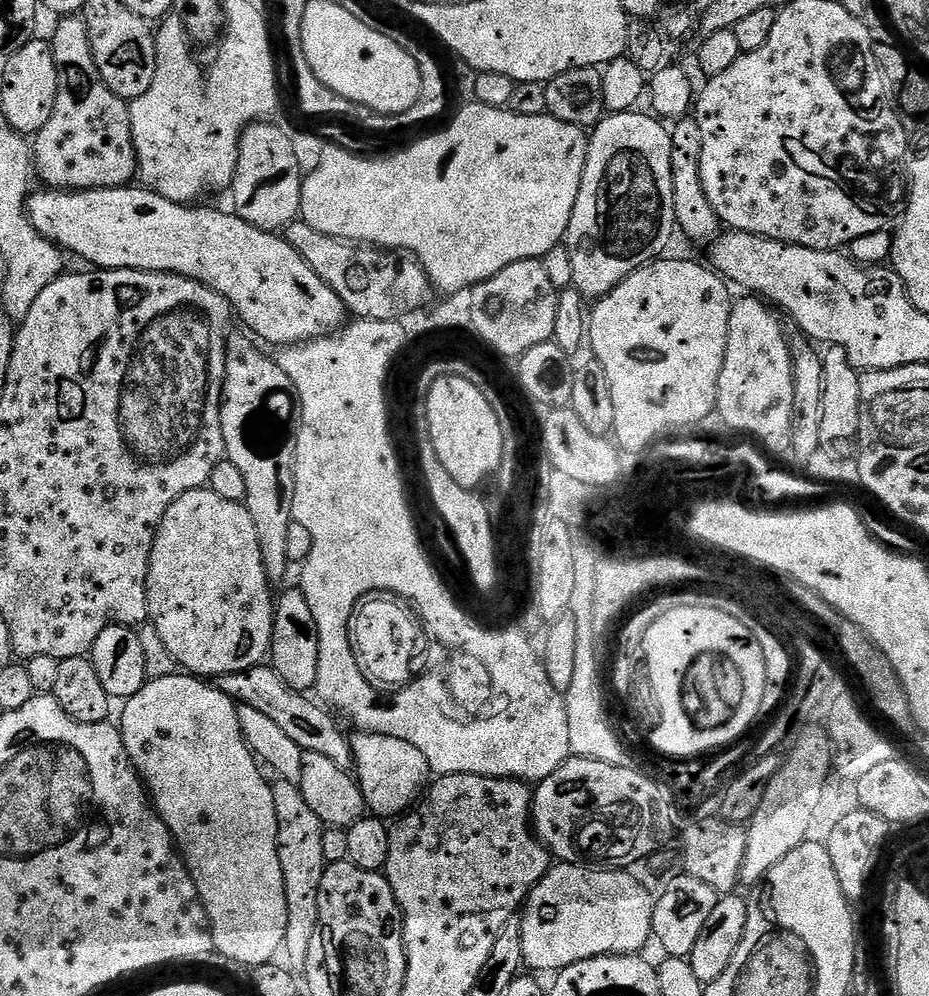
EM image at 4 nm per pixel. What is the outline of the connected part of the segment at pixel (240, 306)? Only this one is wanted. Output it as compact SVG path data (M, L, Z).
M145 186L91 188L88 192L40 191L44 192L36 192L33 196L31 193L27 197L28 221L53 246L59 246L65 253L81 256L88 263L85 265L100 270L129 268L143 272L173 272L199 280L226 298L239 323L241 320L249 328L245 329L259 337L265 345L291 346L318 340L343 328L346 323L342 298L338 298L338 294L334 294L334 290L330 290L330 286L326 286L326 282L310 270L308 263L290 247L283 235L250 226L250 222L231 211L215 212L212 208L175 204Z

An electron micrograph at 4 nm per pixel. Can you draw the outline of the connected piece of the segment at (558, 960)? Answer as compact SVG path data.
M557 863L555 866L549 867L548 873L543 876L534 887L522 905L522 911L519 913L518 919L522 926L522 954L524 955L524 963L533 973L552 972L559 973L562 968L569 968L583 960L590 958L598 958L599 956L635 956L643 953L644 947L647 946L648 940L653 939L652 935L652 906L654 903L653 893L648 893L648 888L640 880L632 877L633 873L628 870L609 870L606 868L590 868L583 864L566 864Z

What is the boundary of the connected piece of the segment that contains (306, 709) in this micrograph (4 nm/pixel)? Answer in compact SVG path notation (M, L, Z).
M267 663L255 664L250 670L238 670L234 674L222 674L215 677L214 683L218 690L222 690L222 694L235 700L237 705L252 706L259 713L266 714L303 751L323 754L342 771L353 771L352 741L349 733L340 729L341 721L311 695L296 692L286 682L282 682L280 675Z

